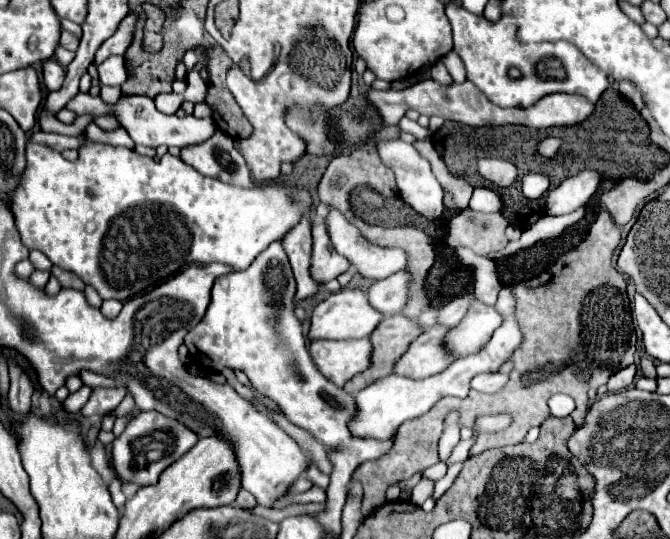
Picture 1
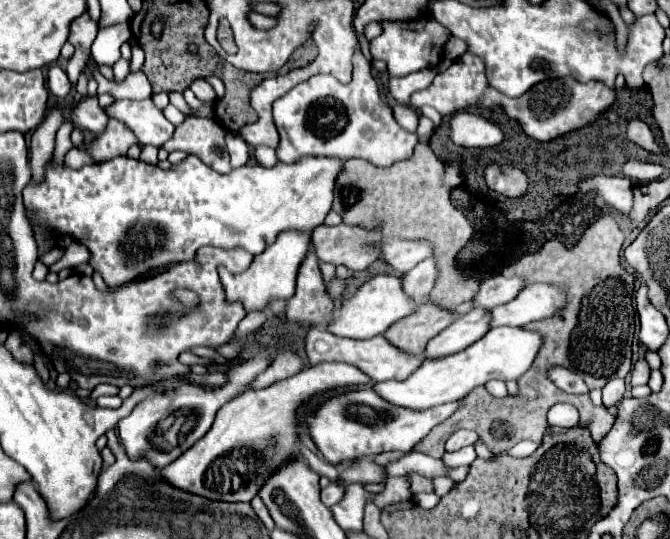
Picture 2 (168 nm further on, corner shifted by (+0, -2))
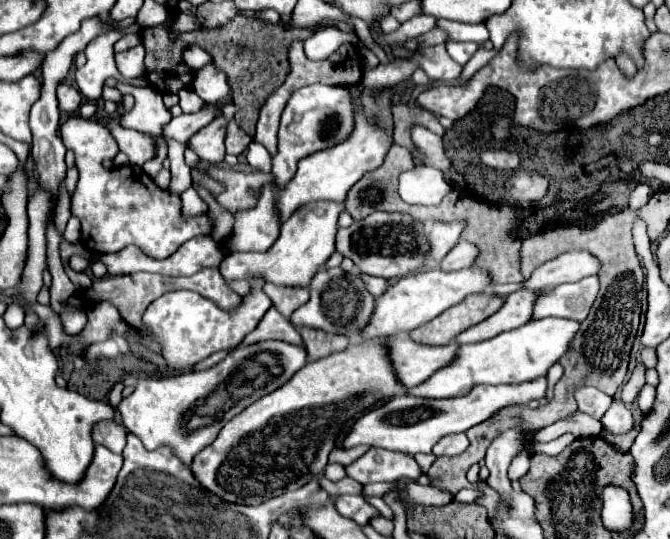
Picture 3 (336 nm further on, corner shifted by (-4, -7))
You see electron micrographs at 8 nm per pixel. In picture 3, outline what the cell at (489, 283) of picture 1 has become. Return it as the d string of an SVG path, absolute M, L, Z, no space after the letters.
M568 251L532 271L532 275L524 281L522 289L526 291L542 291L546 287L556 287L560 283L570 283L584 279L588 275L596 275L598 261L586 251Z

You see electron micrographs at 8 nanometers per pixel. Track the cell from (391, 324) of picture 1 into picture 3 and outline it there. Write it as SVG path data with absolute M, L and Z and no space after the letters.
M490 293L480 295L468 295L462 303L456 307L450 307L444 311L444 315L438 315L424 327L418 327L410 333L410 337L420 345L448 345L460 331L484 321L492 313L496 313L502 307L504 299L494 297Z

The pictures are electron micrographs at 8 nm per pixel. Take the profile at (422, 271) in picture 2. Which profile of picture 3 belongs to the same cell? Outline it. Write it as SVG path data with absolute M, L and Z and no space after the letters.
M460 241L442 261L440 261L440 271L460 271L460 269L466 269L474 263L478 255L478 249L476 245L468 243L468 241Z

